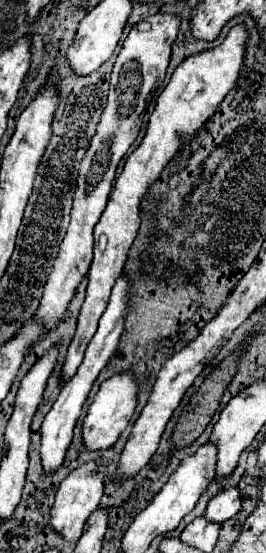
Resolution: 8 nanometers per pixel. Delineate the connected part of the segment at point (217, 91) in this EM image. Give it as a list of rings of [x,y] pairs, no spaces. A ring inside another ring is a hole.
[[[237,23],[227,33],[225,41],[213,49],[205,49],[197,55],[191,55],[183,59],[183,63],[175,69],[171,75],[171,81],[163,89],[163,93],[157,99],[155,111],[151,113],[147,133],[141,141],[141,145],[127,157],[127,163],[123,167],[123,173],[115,181],[115,189],[111,191],[109,203],[95,225],[95,257],[89,269],[89,285],[87,285],[87,297],[81,307],[79,323],[75,339],[69,345],[67,359],[63,365],[63,379],[75,375],[83,353],[93,339],[97,331],[97,321],[107,309],[111,289],[117,281],[117,277],[123,273],[123,265],[129,255],[129,247],[137,237],[137,231],[141,227],[141,201],[149,193],[149,187],[161,177],[163,169],[169,165],[169,161],[179,153],[179,147],[187,143],[187,139],[193,139],[199,133],[199,127],[207,123],[207,119],[219,111],[219,103],[229,95],[239,79],[239,71],[243,69],[245,59],[245,45],[247,45],[247,25]]]

